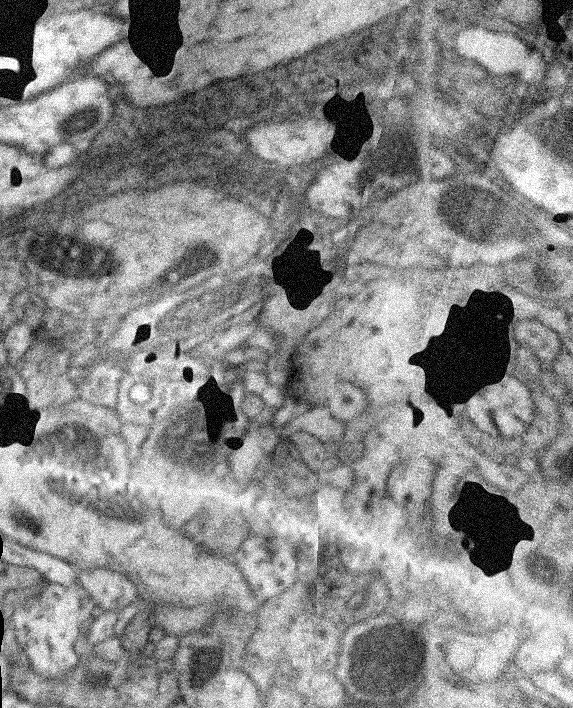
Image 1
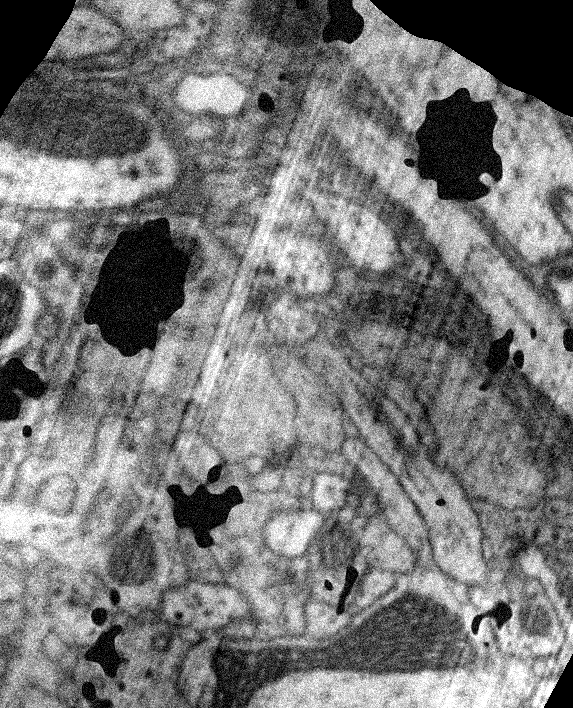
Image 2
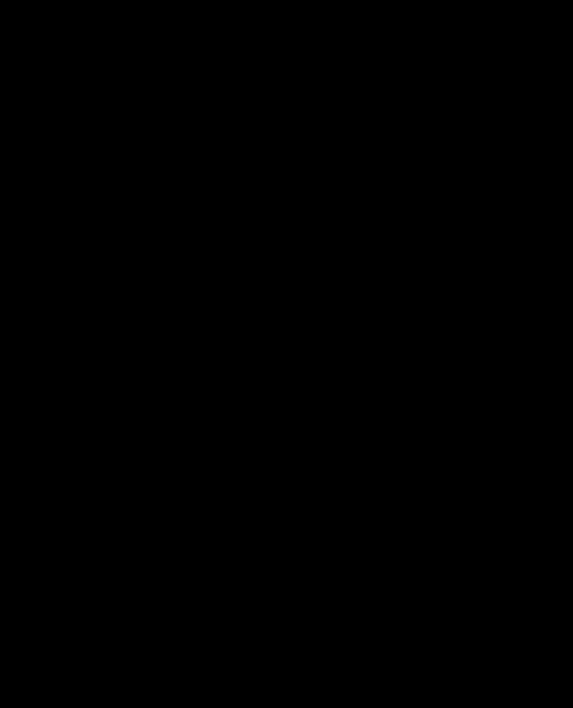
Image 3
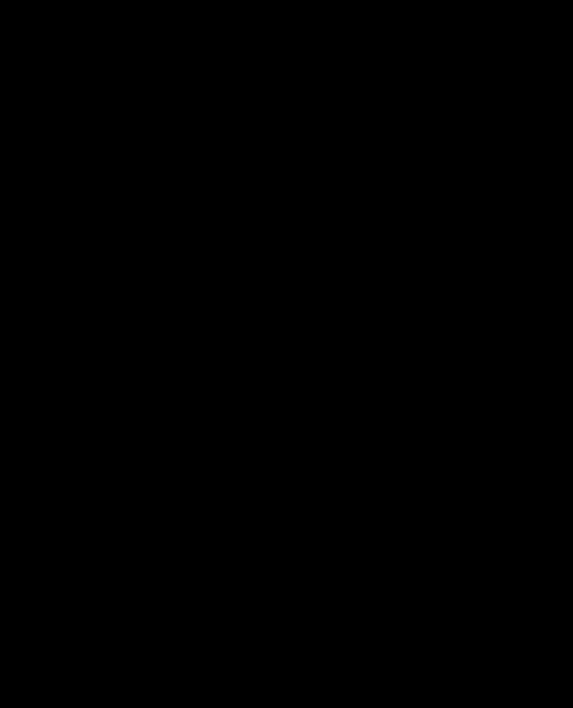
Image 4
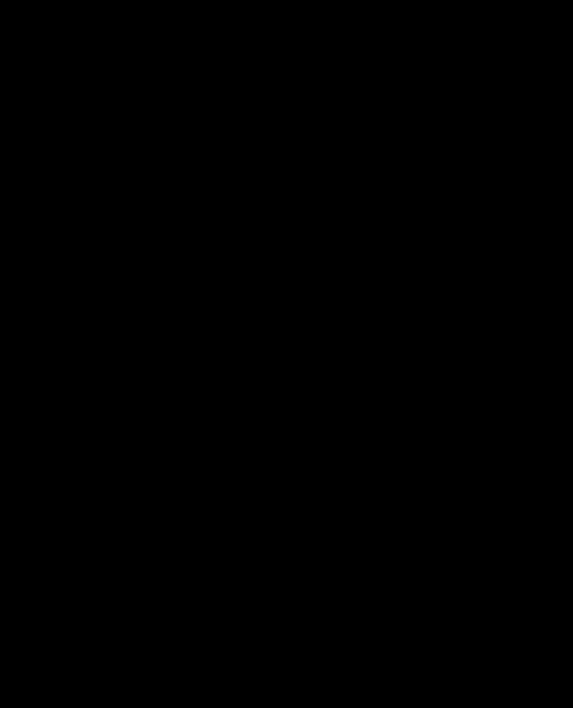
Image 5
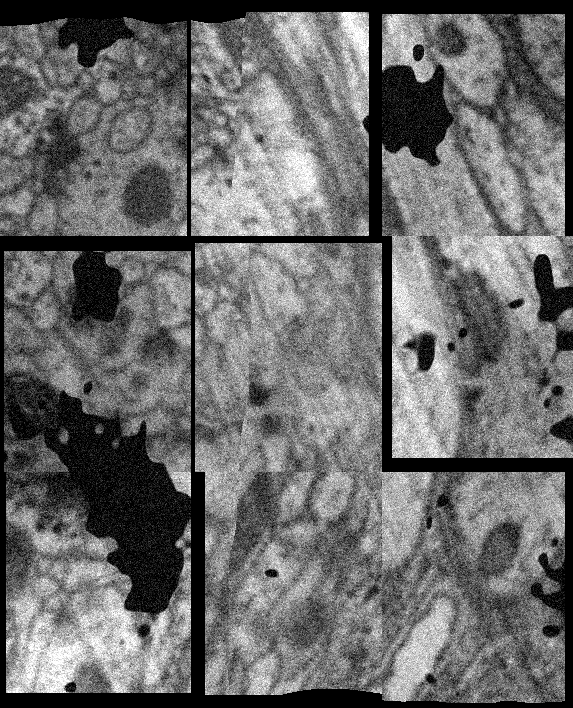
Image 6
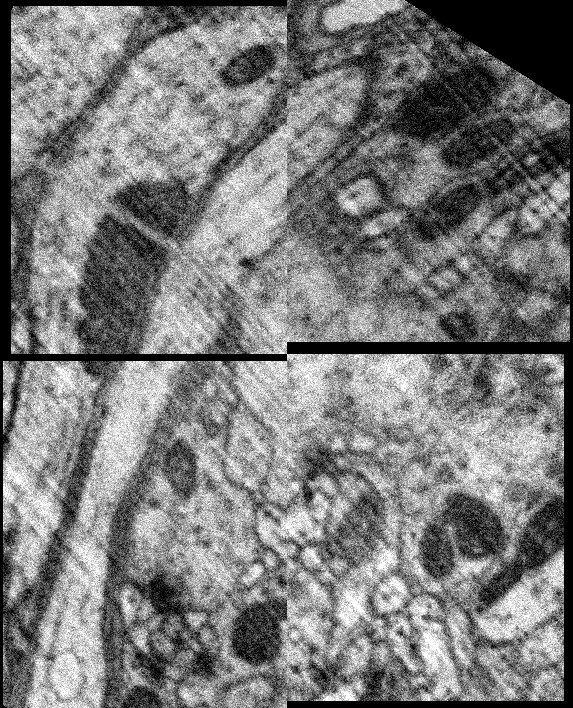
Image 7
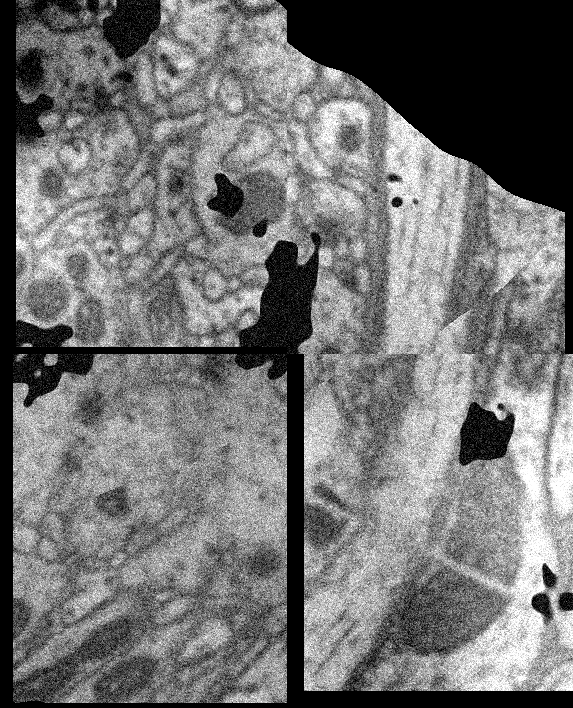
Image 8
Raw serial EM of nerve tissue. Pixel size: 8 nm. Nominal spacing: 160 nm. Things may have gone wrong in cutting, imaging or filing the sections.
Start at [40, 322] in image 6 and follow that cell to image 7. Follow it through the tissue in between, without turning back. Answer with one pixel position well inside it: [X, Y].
[393, 594]

